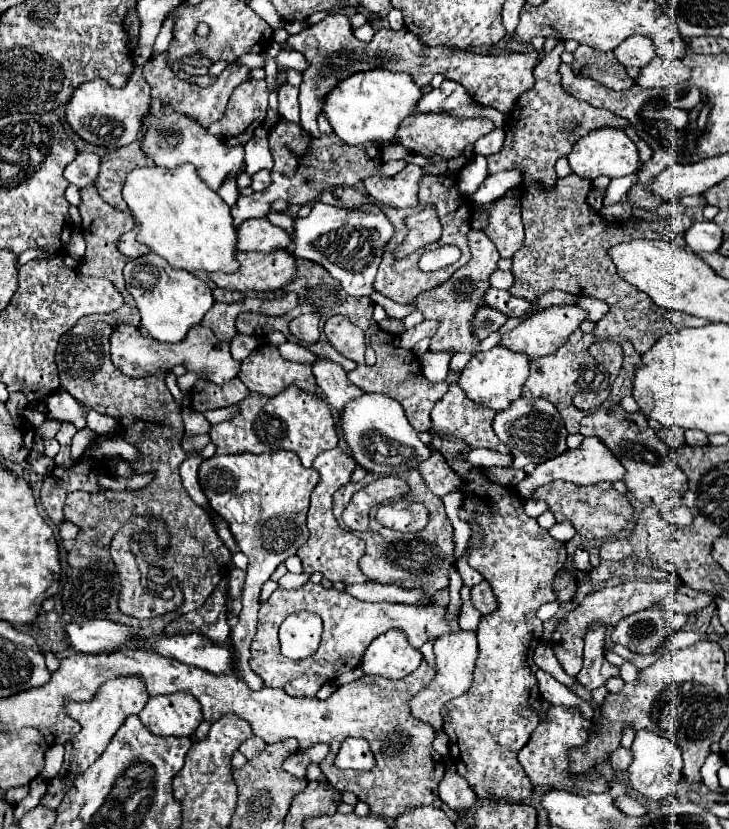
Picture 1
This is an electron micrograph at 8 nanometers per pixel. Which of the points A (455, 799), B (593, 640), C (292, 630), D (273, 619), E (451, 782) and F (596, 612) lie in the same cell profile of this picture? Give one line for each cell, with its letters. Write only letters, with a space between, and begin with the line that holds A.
A E
B
C
D
F

